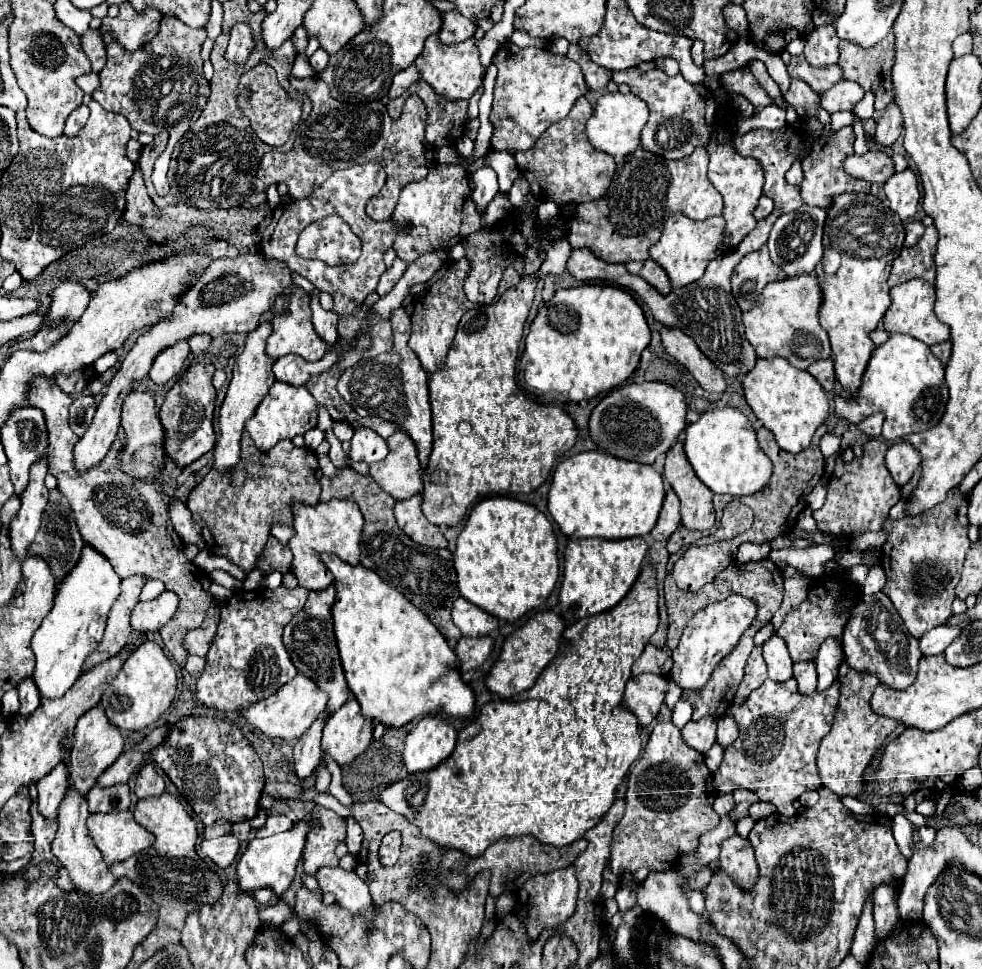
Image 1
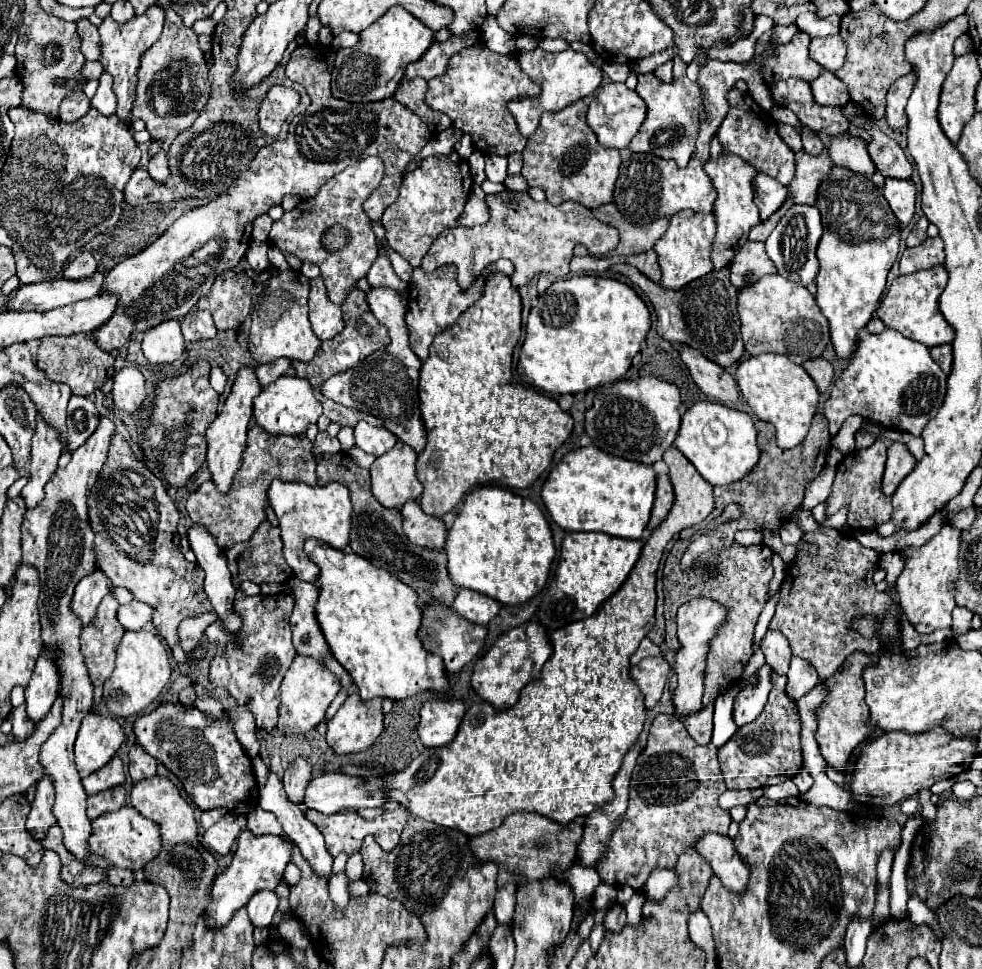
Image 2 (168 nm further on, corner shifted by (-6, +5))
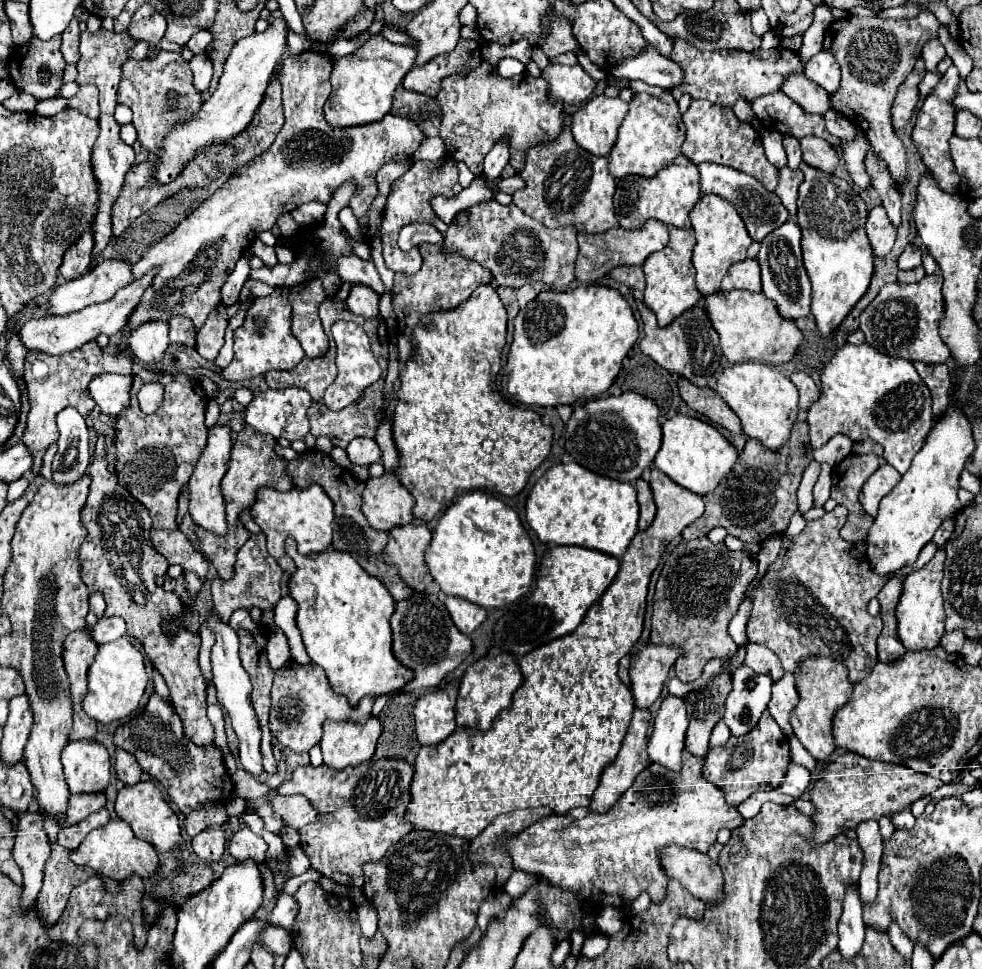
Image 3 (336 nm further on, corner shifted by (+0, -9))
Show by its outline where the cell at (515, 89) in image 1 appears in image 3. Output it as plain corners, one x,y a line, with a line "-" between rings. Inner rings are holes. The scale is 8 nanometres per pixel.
549,64
541,72
541,78
549,82
549,98
569,106
581,106
595,90
595,80
579,64

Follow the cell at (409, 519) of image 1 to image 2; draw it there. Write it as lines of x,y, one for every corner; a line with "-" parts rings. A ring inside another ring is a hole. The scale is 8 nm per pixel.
415,500
403,504
401,516
403,516
403,532
409,538
409,542
431,550
441,550
445,546
447,528
443,520
425,514

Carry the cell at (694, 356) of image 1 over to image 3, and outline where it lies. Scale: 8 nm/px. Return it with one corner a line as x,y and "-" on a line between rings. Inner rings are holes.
677,378
677,386
679,386
679,394
685,400
685,404
693,410
697,410
699,414
707,416
711,422
721,424
723,428
727,428
731,434
739,434
741,432
741,422
735,416
735,412
723,402
723,398
719,398
719,394
713,388
699,388
693,382
687,382
687,378

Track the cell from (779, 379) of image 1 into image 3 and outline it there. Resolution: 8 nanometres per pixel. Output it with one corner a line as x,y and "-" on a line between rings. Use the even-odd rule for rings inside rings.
761,362
733,364
719,374
715,390
739,416
743,432
749,438
761,440
763,446
767,446
771,452
779,452
787,444
799,414
799,396
795,384
777,368

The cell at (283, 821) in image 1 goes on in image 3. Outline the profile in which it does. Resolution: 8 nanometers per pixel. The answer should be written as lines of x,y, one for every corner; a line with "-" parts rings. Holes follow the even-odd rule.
243,826
239,832
235,832
235,836
229,842
229,852
235,860
247,860
253,858
259,864
265,862
265,852
267,852
267,842
257,836
255,832
251,832
251,828

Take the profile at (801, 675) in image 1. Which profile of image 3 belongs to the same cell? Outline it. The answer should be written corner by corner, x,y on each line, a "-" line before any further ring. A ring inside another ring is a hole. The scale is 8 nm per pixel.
785,674
779,682
773,684
769,712
775,718
775,722
779,722
779,728
787,736
793,736
793,728
789,724
789,714
793,712
797,702
799,702
799,692
797,692
797,686
795,686
795,676

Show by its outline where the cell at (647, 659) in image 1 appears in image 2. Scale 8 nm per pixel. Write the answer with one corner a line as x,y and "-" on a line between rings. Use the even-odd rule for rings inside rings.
643,638
641,644
639,644
639,648
635,650
635,654
631,656
631,664
635,666
637,662
641,662
641,660
647,658
647,656
661,656
661,650
659,650
659,646
655,646
649,638

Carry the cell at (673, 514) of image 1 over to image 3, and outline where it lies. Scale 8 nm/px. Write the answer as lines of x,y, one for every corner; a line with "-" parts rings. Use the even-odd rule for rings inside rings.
639,478
635,482
635,488
637,488
637,498
639,498
639,508
641,508
641,516
639,516
639,532
645,532
649,528
649,524
653,522
655,518
655,512
657,512
657,506
653,502
653,492
651,492
651,486

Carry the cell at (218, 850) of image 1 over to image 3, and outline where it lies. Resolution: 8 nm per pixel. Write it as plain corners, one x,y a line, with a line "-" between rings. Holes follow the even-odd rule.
221,826
215,828
207,828
207,832
201,832
199,836
195,836
191,840
191,846
195,850
195,854
205,862
205,864
213,864
219,862
223,852
225,852
225,830

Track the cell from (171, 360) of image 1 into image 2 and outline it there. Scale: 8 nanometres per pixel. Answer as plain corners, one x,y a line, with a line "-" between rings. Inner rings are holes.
177,320
161,322
145,332
143,354
151,364
171,364
185,350
185,340

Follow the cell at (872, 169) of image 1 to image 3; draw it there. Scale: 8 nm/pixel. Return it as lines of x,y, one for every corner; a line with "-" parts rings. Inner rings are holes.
805,136
799,142
801,142
801,150
803,150
803,162
811,164
813,168
831,174
841,164
841,156
827,140
821,140
815,136

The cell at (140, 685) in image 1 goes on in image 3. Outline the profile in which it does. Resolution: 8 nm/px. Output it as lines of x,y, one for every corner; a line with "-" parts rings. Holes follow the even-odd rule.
119,638
115,642
101,644
91,664
89,692
83,700
83,710
87,712
87,716
91,716
101,724
111,724
111,722
121,724
141,706
141,698
145,694
147,684
149,684
149,674
145,668
145,656
129,638

